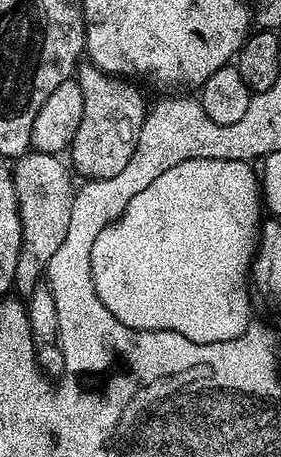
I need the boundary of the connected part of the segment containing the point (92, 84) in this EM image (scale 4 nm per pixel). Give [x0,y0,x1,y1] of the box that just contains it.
[68,62,148,180]

